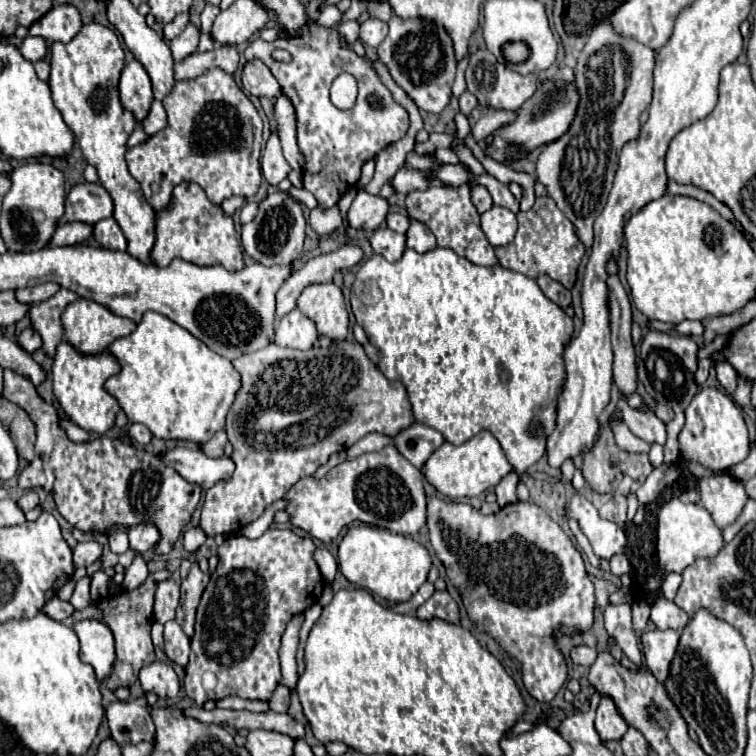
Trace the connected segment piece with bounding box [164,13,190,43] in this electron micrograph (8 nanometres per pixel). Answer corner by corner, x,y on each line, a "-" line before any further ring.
188,13
176,15
176,19
174,19
172,23
164,25
164,41
168,43
168,41
172,41
174,37
178,37
178,35
184,31
184,27
186,27
188,21
190,21
190,15
188,15

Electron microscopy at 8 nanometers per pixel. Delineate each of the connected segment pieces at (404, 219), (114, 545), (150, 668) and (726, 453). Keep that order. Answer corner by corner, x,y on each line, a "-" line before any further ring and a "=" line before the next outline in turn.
390,213
390,215
386,217
386,225
388,225
392,231
396,231
396,233
406,233
406,229
408,229
408,223
410,223
408,215
=
112,531
112,535
110,535
110,549
114,553
124,553
128,549
128,535
126,535
126,531
=
154,661
140,669
140,683
146,693
156,693
158,697
176,697
180,689
180,681
176,677
176,671
168,663
=
704,387
694,395
690,405
686,407
686,423
682,433
678,435
678,441
684,459
702,465
714,473
732,469
736,463
748,457
748,449
750,449
748,429
742,411
718,387

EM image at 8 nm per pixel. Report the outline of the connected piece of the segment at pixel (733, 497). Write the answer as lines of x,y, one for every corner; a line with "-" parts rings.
716,475
716,477
701,477
698,480
700,503
704,505
714,523
724,529
736,521
746,505
744,485
732,475

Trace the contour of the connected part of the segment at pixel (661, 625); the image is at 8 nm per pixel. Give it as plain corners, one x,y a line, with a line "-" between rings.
664,597
656,599
654,605
652,605
652,621
658,629
676,629
676,631
682,631
684,625
688,623
688,613
684,609
680,609
674,601
668,601

